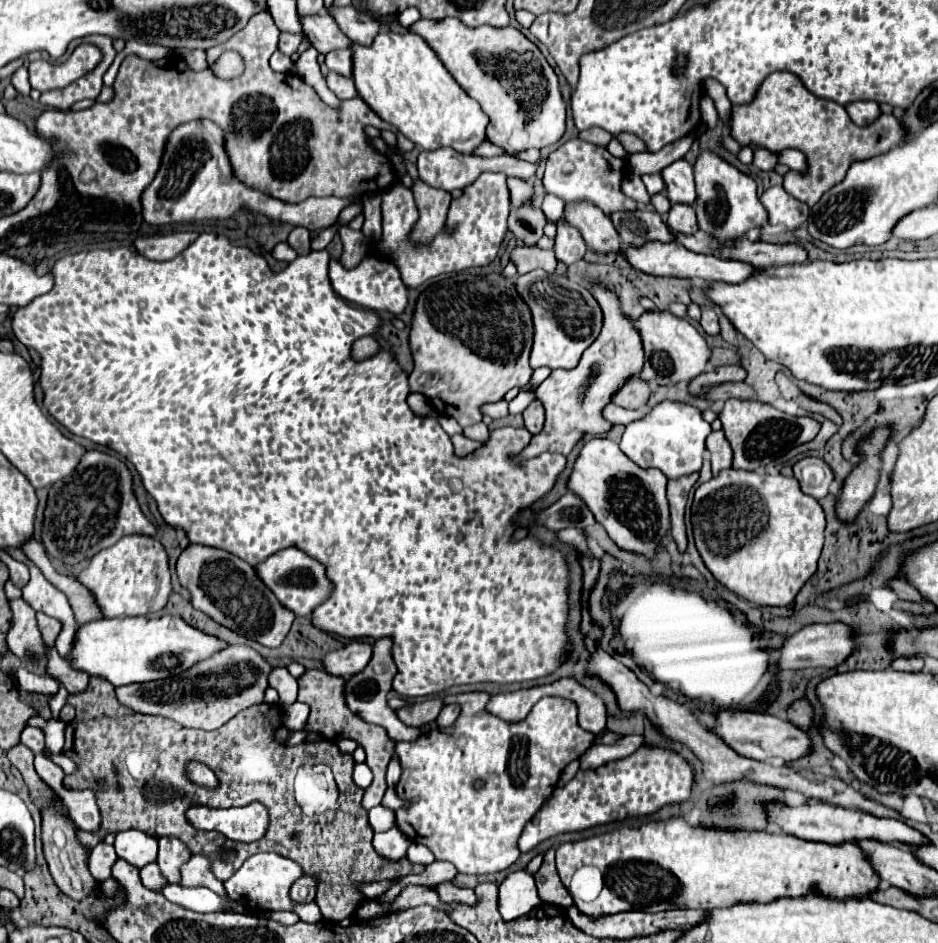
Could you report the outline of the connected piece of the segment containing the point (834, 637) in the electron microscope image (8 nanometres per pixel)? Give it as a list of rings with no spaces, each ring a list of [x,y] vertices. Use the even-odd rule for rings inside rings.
[[[813,623],[799,629],[791,635],[781,647],[781,657],[777,661],[777,669],[807,669],[807,667],[835,667],[853,651],[851,631],[843,623]]]

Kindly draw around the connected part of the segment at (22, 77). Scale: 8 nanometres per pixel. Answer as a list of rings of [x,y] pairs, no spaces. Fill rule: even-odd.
[[[19,67],[13,77],[11,77],[11,85],[21,93],[21,95],[27,95],[31,91],[31,85],[29,85],[29,79],[27,79],[27,67]]]

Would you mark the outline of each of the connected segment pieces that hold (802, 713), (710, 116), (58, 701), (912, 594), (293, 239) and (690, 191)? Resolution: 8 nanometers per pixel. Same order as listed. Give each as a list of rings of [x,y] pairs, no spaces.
[[[797,699],[797,701],[793,701],[793,703],[787,707],[787,719],[789,719],[793,725],[801,727],[803,731],[809,729],[811,717],[813,717],[813,711],[811,711],[809,703],[803,701],[803,699]]]
[[[707,95],[701,99],[701,115],[703,115],[703,121],[705,121],[707,129],[715,129],[717,127],[717,121],[719,121],[717,109],[715,109],[713,101]]]
[[[59,683],[59,693],[51,699],[51,711],[53,711],[53,717],[55,719],[59,717],[59,711],[65,705],[65,699],[67,699],[67,689],[63,687],[63,683]]]
[[[889,579],[887,585],[889,585],[889,589],[891,589],[893,593],[897,593],[897,597],[901,597],[901,599],[921,601],[921,595],[919,595],[913,587],[909,587],[909,583],[903,581],[903,579]]]
[[[295,227],[289,235],[289,243],[291,247],[299,253],[299,255],[305,255],[309,253],[309,229],[305,227]]]
[[[679,159],[665,167],[661,171],[661,177],[665,181],[665,191],[671,203],[693,203],[697,193],[695,193],[695,181],[693,181],[693,167],[685,161]]]

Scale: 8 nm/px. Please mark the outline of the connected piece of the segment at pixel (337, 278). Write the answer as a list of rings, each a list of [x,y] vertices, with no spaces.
[[[367,255],[357,267],[345,269],[337,259],[329,261],[329,279],[331,287],[339,297],[343,297],[349,303],[361,305],[365,309],[373,311],[389,311],[393,315],[403,313],[407,307],[407,287],[399,275],[399,269],[393,261],[387,261],[377,255]]]

